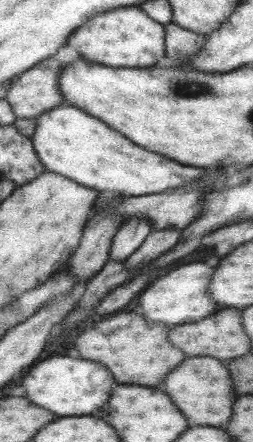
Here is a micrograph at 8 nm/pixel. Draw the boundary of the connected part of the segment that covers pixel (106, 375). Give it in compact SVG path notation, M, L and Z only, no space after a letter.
M55 355L39 362L24 379L26 396L31 397L31 401L41 405L43 409L51 409L51 413L59 413L61 417L86 416L101 409L109 399L115 383L111 373L103 365L95 361L85 361L81 356L73 359L68 355Z

